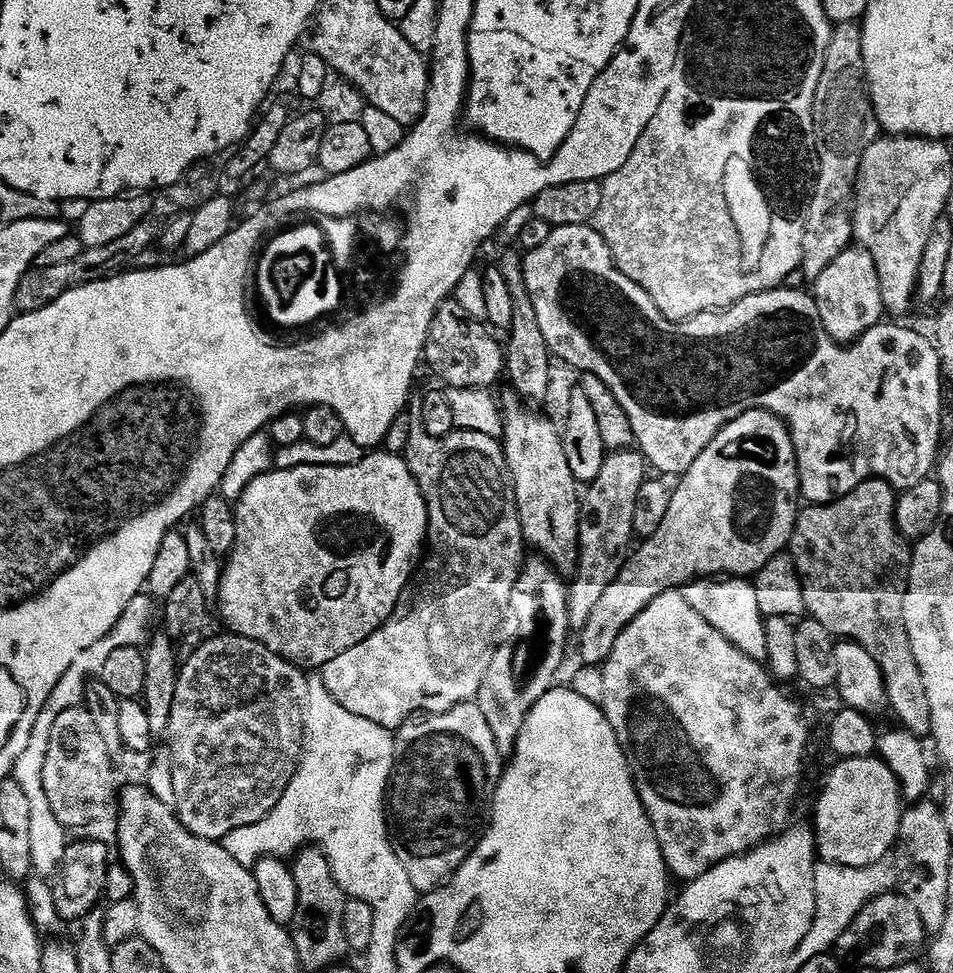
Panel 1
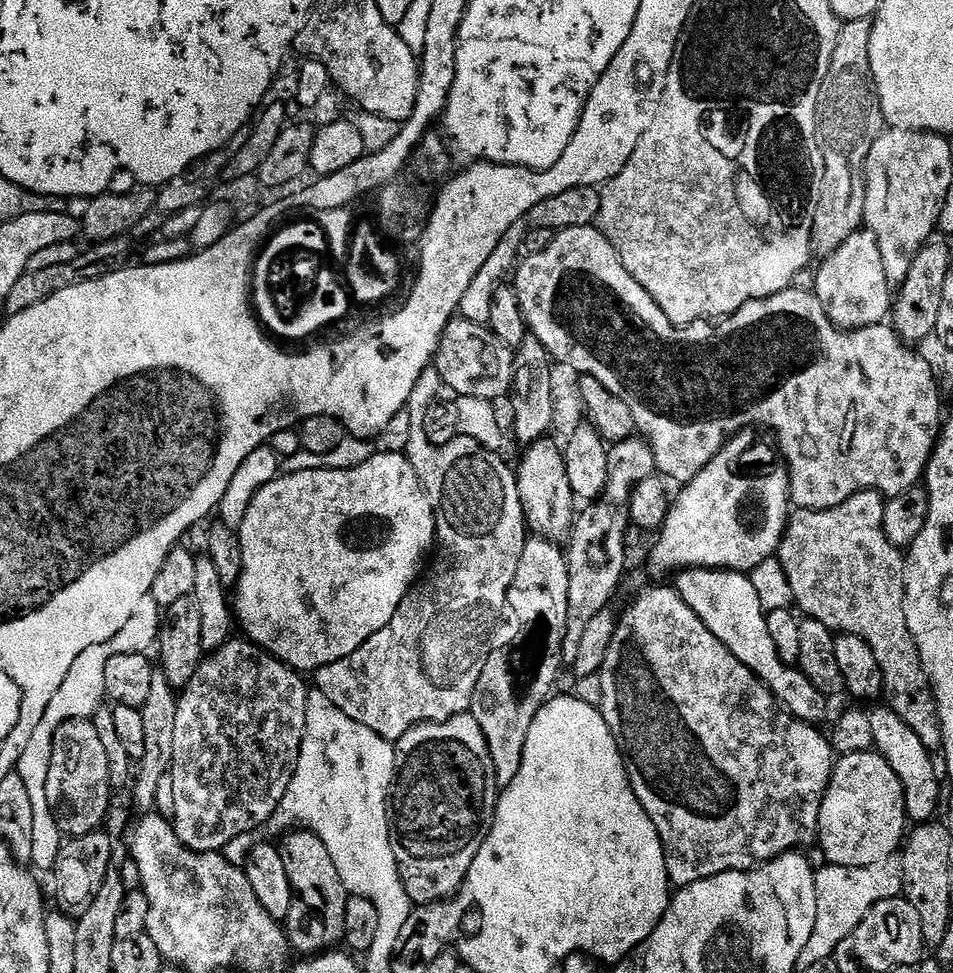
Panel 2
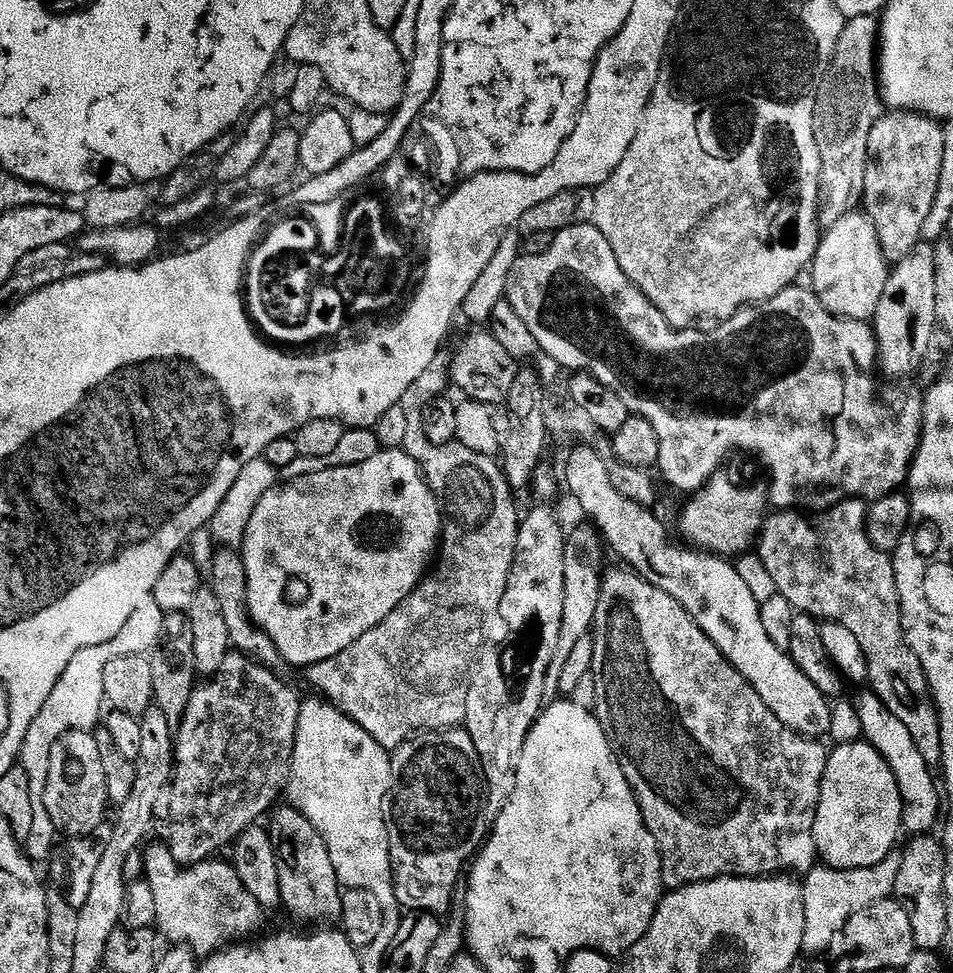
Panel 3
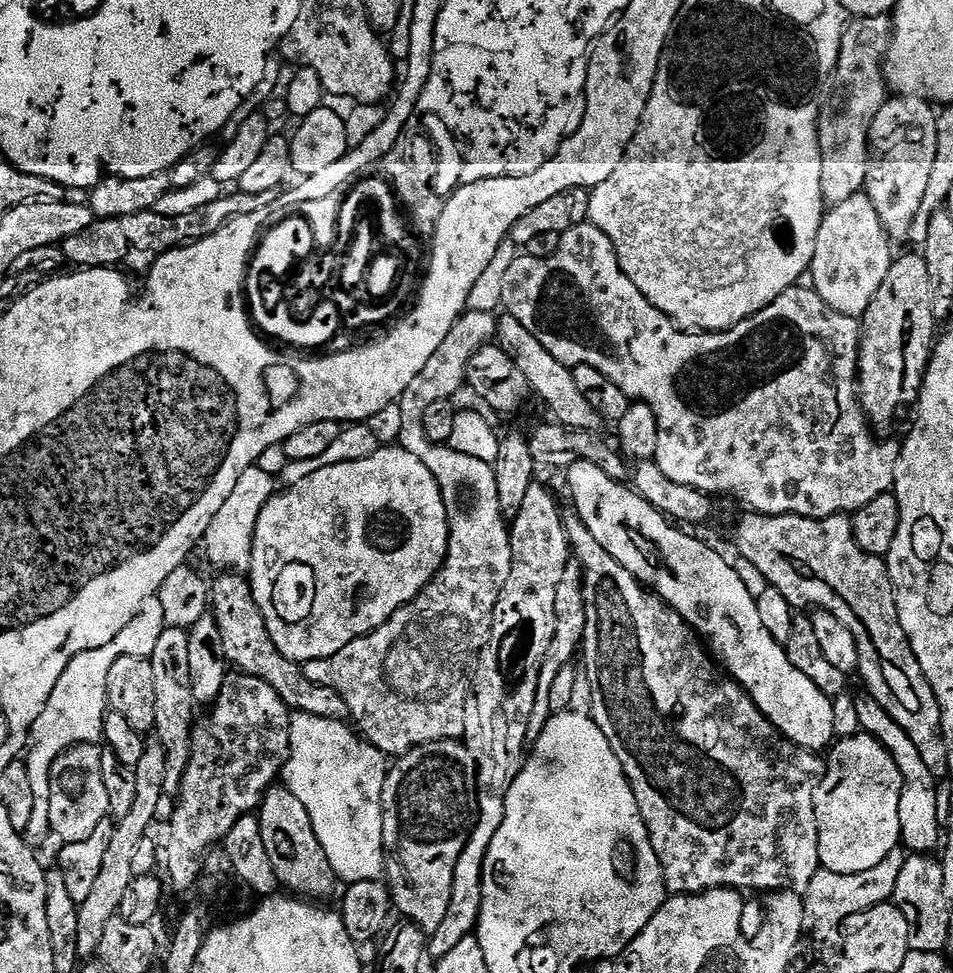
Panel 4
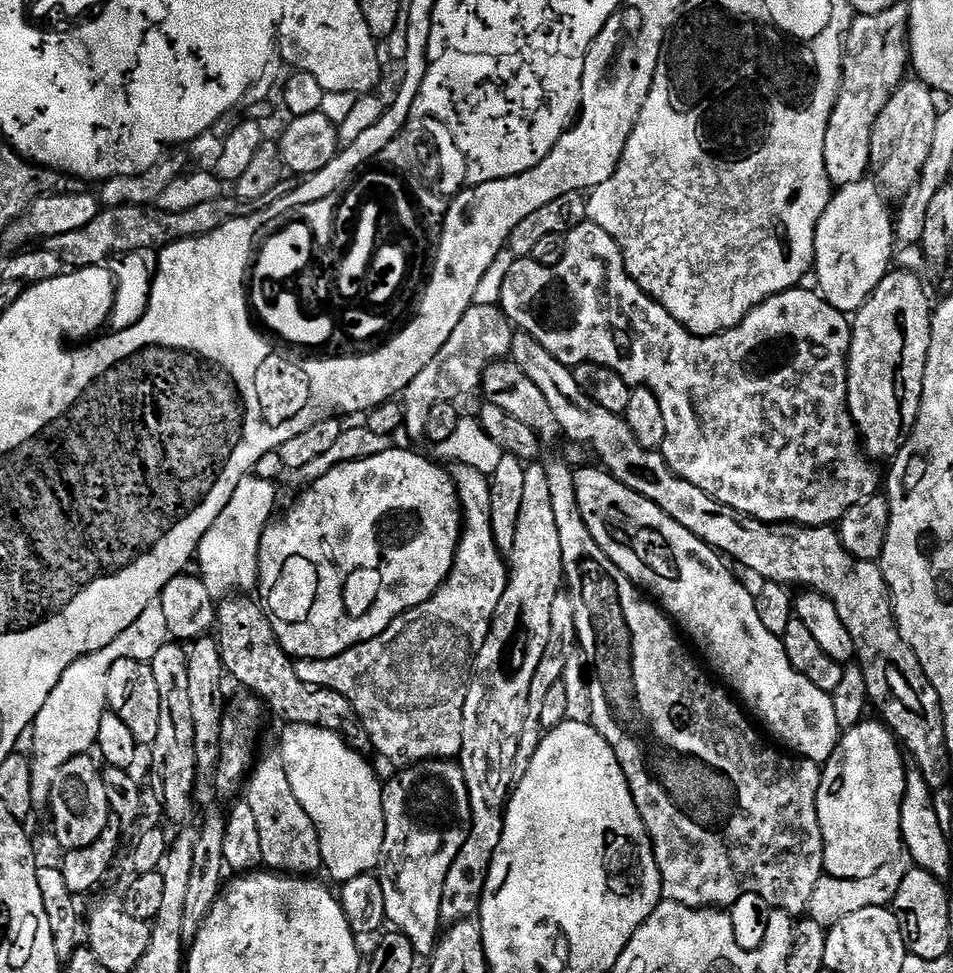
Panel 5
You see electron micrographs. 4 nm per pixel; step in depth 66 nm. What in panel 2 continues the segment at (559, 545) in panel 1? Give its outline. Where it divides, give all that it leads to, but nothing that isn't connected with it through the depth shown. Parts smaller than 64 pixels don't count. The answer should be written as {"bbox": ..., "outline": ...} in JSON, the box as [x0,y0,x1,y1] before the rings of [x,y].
{"bbox":[515,438,574,542],"outline":[[[551,438],[536,440],[523,449],[524,457],[520,468],[515,469],[516,485],[524,511],[524,522],[537,537],[555,542],[567,541],[572,531],[574,508],[572,512],[572,487],[566,474],[563,451],[555,446]]]}

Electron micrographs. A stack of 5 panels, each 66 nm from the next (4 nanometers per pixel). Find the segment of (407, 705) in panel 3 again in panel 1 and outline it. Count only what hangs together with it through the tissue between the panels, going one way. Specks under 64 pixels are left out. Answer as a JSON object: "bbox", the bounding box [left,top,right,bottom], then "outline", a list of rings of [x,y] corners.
{"bbox":[318,410,526,730],"outline":[[[418,410],[411,411],[407,417],[410,422],[410,440],[402,455],[408,461],[408,468],[418,482],[428,507],[428,534],[426,555],[423,557],[424,565],[421,568],[419,565],[415,569],[412,579],[408,581],[403,594],[398,598],[396,609],[390,614],[390,618],[385,624],[374,634],[370,634],[370,638],[358,642],[358,646],[350,646],[350,650],[346,650],[346,654],[338,654],[338,658],[330,658],[330,662],[326,662],[318,672],[329,694],[342,706],[346,706],[346,710],[350,710],[350,714],[358,714],[358,718],[370,718],[370,722],[378,722],[378,726],[393,730],[401,728],[404,723],[417,714],[445,712],[459,704],[467,704],[476,700],[478,690],[482,686],[482,678],[486,678],[486,670],[490,666],[494,645],[497,643],[496,631],[500,628],[500,619],[509,611],[514,582],[518,582],[518,574],[524,567],[526,559],[524,531],[520,525],[520,515],[516,509],[516,495],[512,493],[508,462],[504,459],[501,441],[495,436],[463,430],[454,430],[442,438],[431,438],[422,426],[422,418]]]}

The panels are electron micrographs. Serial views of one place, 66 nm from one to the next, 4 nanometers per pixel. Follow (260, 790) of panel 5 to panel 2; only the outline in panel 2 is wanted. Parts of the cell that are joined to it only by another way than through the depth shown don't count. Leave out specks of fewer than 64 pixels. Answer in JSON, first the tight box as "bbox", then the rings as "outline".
{"bbox":[278,830,350,954],"outline":[[[292,830],[281,840],[284,841],[279,841],[278,847],[292,891],[290,914],[286,921],[288,943],[295,951],[297,948],[304,952],[300,954],[323,954],[335,949],[344,938],[346,902],[350,895],[338,874],[338,866],[334,866],[326,842],[310,831]]]}

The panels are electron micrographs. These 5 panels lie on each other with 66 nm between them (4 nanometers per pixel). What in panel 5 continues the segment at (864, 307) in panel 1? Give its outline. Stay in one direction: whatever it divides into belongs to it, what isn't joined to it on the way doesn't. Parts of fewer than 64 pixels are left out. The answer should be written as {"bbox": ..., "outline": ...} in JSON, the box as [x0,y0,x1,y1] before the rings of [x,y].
{"bbox":[814,179,894,314],"outline":[[[871,179],[843,185],[833,195],[816,227],[816,258],[814,261],[815,287],[824,301],[839,312],[854,314],[874,294],[878,282],[887,276],[894,264],[894,216],[888,213],[889,201],[885,193]]]}

